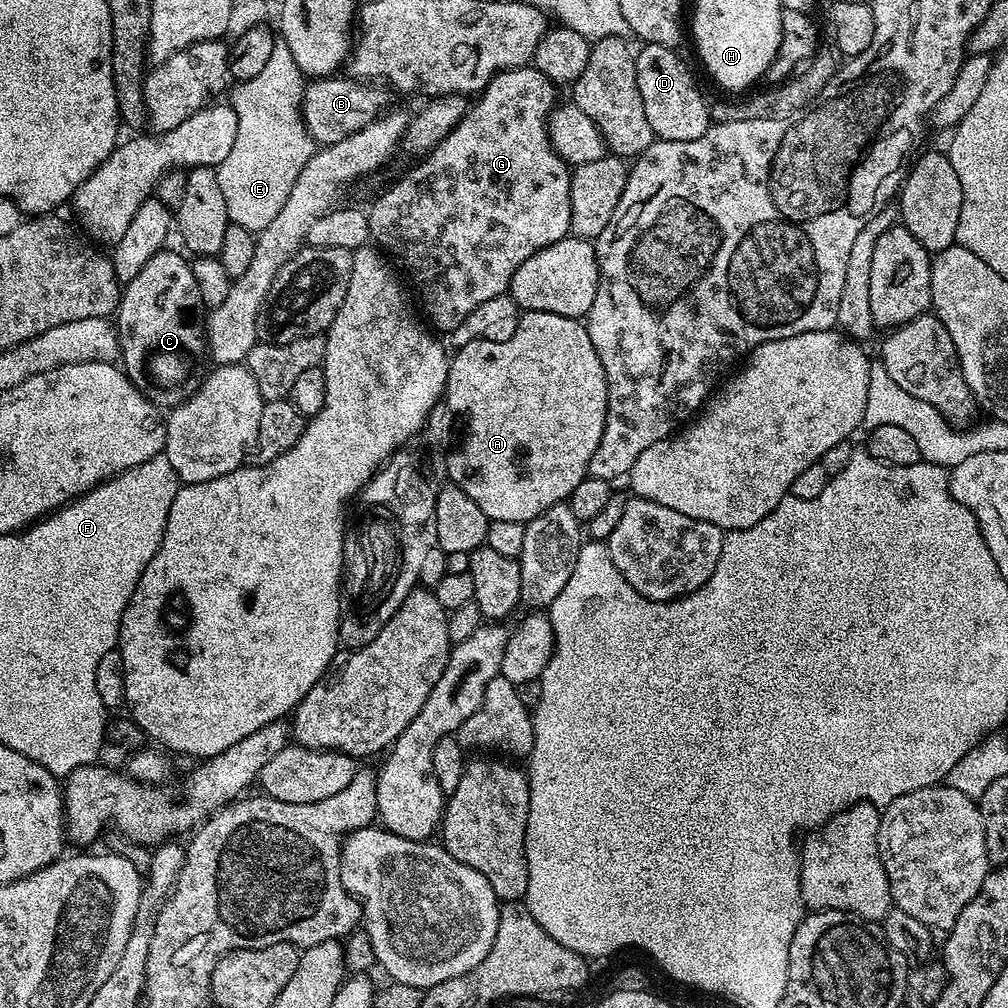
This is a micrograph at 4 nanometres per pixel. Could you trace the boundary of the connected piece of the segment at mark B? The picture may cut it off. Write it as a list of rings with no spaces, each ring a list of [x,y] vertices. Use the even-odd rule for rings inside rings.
[[[340,78],[313,79],[303,91],[304,102],[300,106],[300,114],[304,117],[306,130],[320,146],[342,142],[342,138],[377,120],[389,107],[387,87],[351,78],[336,79]]]

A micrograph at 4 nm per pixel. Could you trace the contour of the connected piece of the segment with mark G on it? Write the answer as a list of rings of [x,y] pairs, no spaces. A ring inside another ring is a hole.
[[[534,66],[511,68],[498,73],[488,83],[487,88],[469,103],[468,111],[464,113],[458,126],[454,126],[454,130],[450,130],[450,134],[446,134],[446,138],[442,138],[442,142],[438,142],[438,146],[434,146],[432,151],[416,162],[416,165],[393,188],[386,189],[373,202],[372,208],[367,209],[371,239],[389,257],[397,256],[404,263],[409,278],[416,283],[416,288],[420,291],[420,300],[424,303],[425,313],[423,312],[423,315],[425,317],[428,315],[444,331],[444,334],[451,333],[452,329],[460,325],[462,318],[466,318],[466,314],[478,310],[478,306],[482,306],[482,302],[490,302],[490,298],[505,295],[514,278],[514,270],[518,270],[518,266],[522,266],[522,262],[526,262],[526,258],[530,258],[530,254],[558,242],[562,237],[571,233],[570,182],[572,181],[572,168],[552,149],[548,129],[545,127],[548,123],[548,115],[552,113],[558,103],[556,92],[558,92],[557,85],[548,80],[546,74],[542,74]]]

